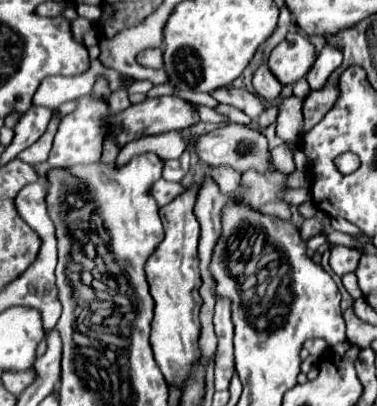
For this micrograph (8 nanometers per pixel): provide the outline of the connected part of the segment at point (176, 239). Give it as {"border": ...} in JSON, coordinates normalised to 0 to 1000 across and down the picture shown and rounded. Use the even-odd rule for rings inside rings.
{"border":[[[496,466],[475,490],[459,490],[454,505],[427,510],[427,544],[438,564],[438,589],[401,623],[385,653],[390,692],[401,707],[401,727],[411,736],[411,781],[401,796],[401,855],[411,869],[411,889],[427,904],[438,938],[485,948],[496,933],[501,904],[528,884],[523,830],[528,830],[528,633],[523,633],[523,594],[528,594],[528,549],[512,530],[517,505],[517,466]]]}

